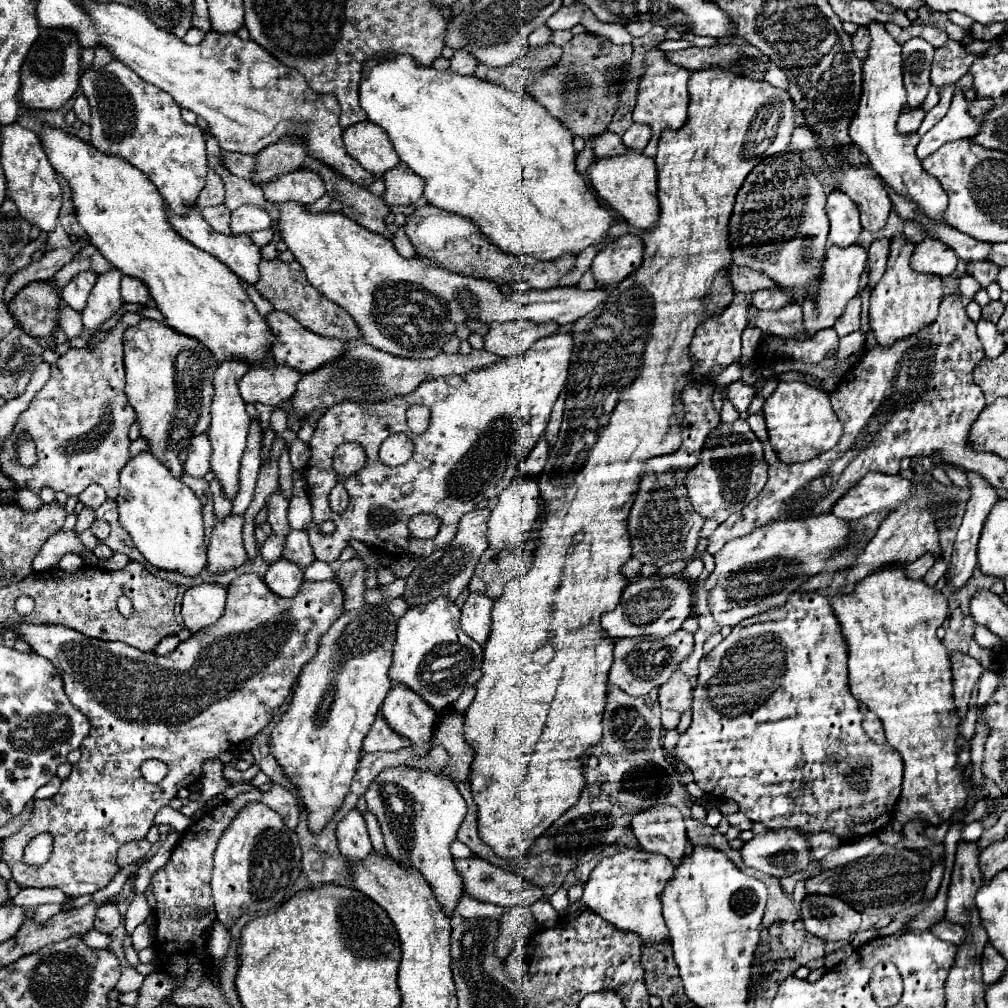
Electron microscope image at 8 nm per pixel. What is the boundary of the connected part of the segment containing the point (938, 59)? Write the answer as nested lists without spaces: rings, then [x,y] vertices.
[[[948,40],[944,46],[936,48],[932,60],[930,82],[940,90],[944,84],[956,84],[982,54],[970,54],[956,40]]]

